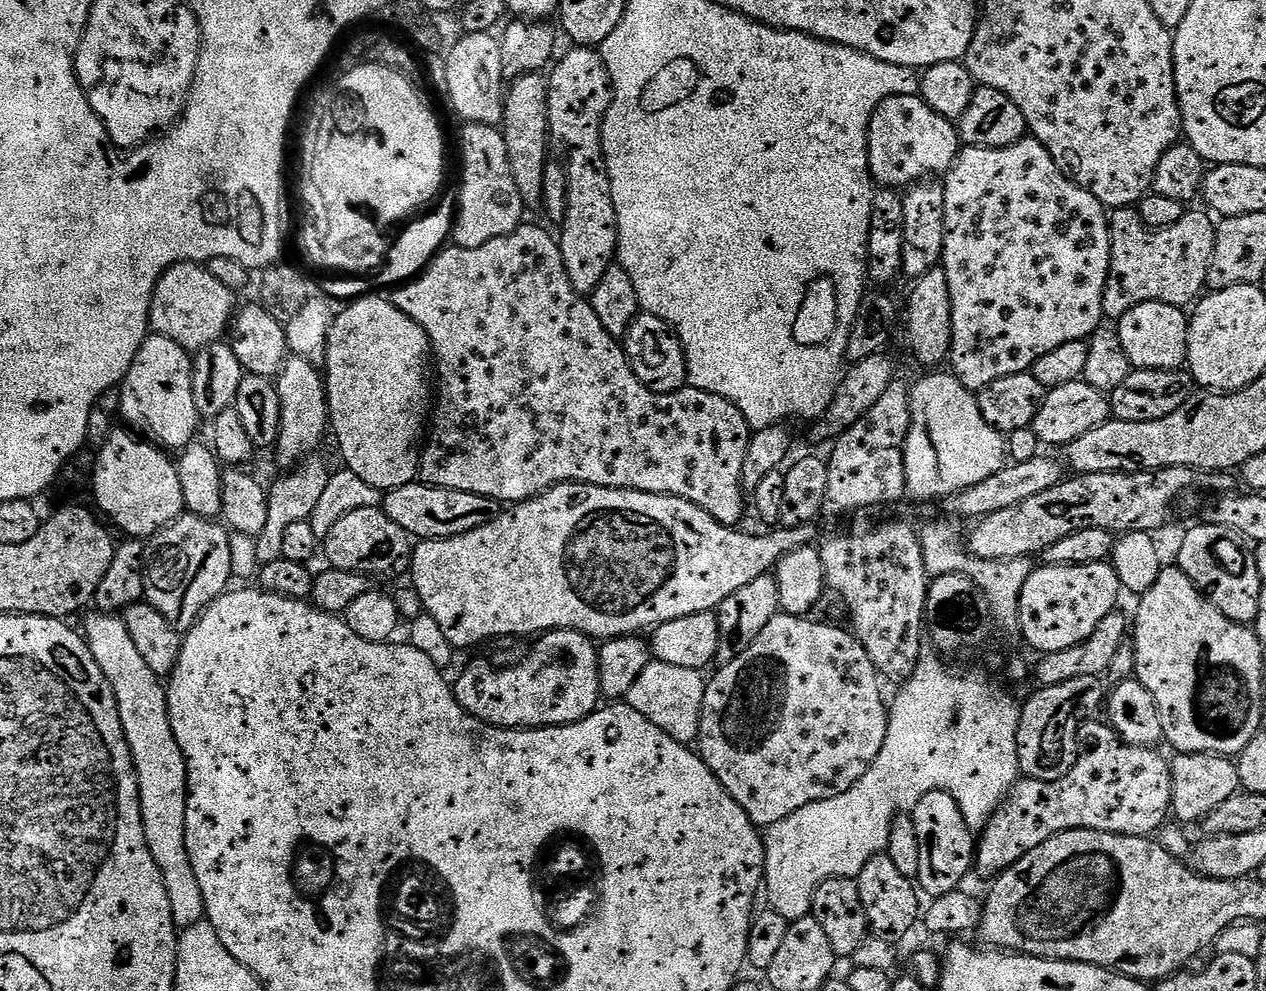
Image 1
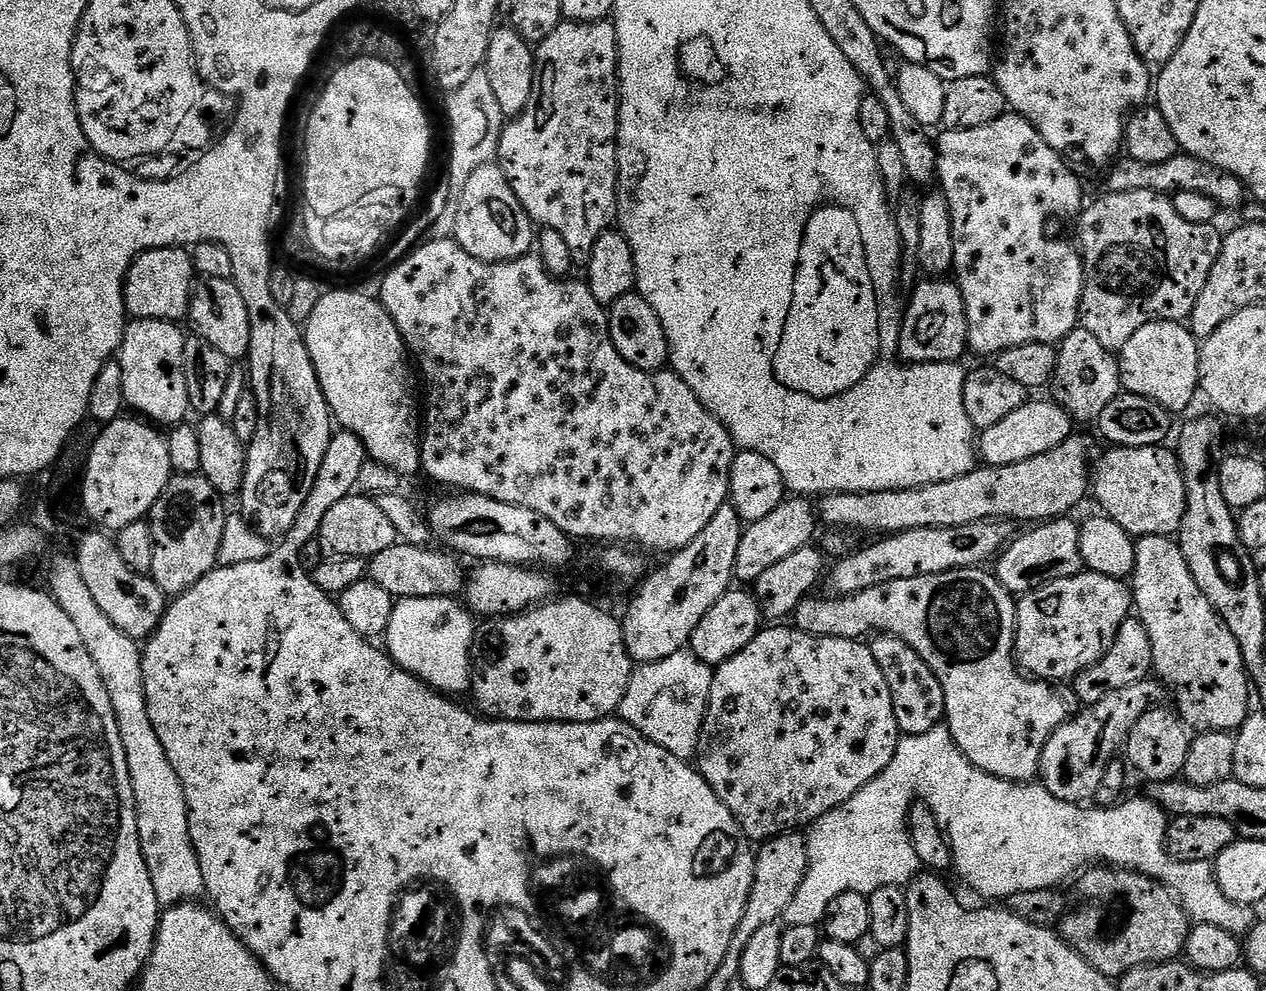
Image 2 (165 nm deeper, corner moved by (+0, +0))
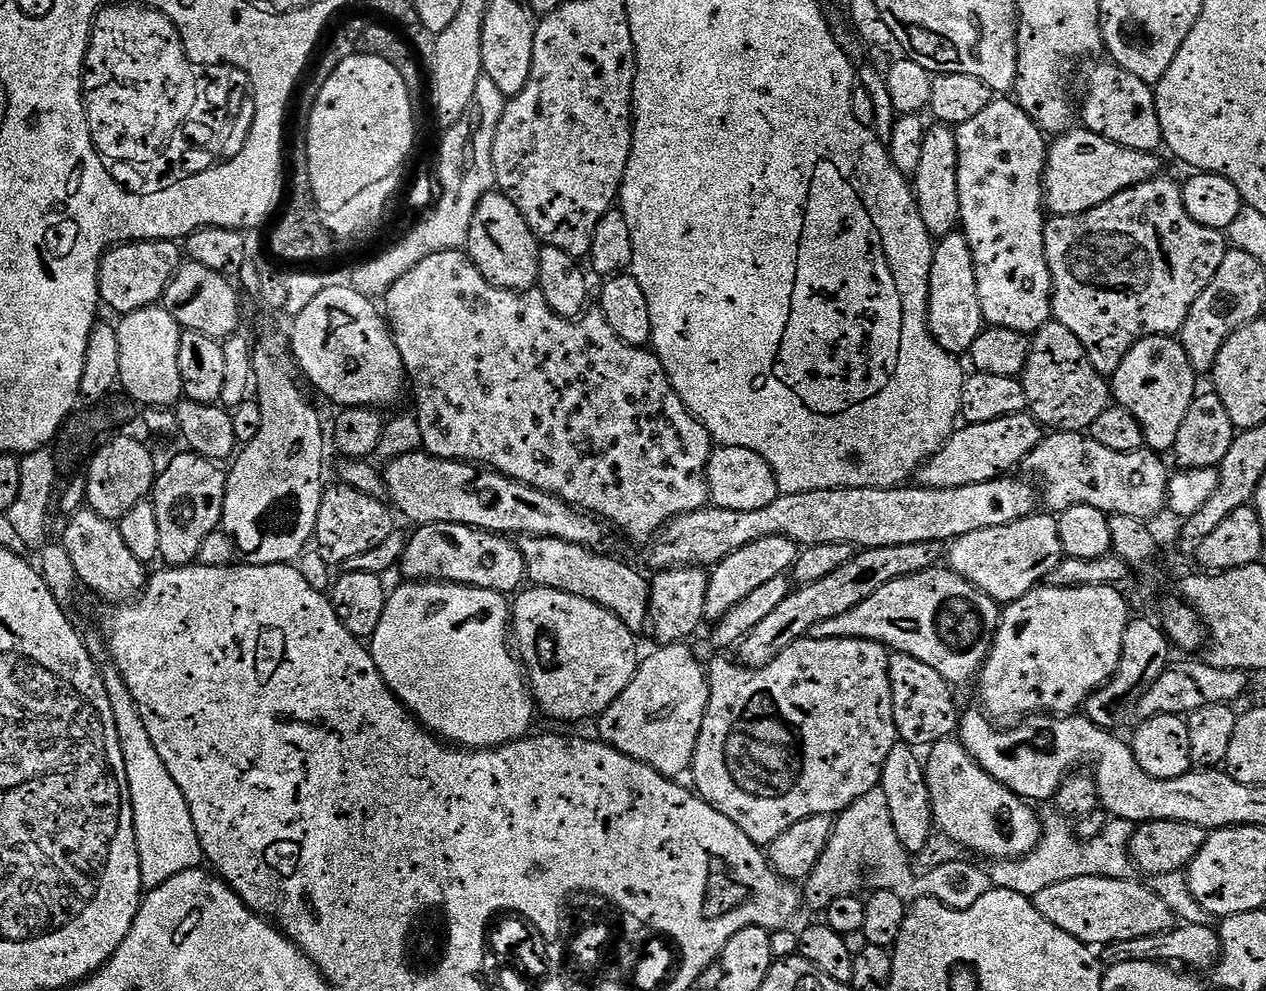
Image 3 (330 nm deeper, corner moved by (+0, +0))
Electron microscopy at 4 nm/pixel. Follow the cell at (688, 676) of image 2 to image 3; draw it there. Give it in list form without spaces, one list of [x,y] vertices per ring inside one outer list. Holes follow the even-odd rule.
[[[681,642],[679,644],[665,644],[657,647],[657,652],[652,652],[648,657],[639,661],[634,678],[630,682],[630,686],[626,686],[626,690],[622,690],[622,694],[611,706],[603,712],[598,718],[598,725],[600,724],[600,732],[598,732],[599,739],[603,740],[605,744],[609,744],[611,748],[618,749],[622,754],[626,754],[630,758],[634,758],[638,762],[642,762],[646,766],[650,766],[654,770],[658,770],[662,775],[669,778],[680,778],[680,775],[687,773],[692,766],[692,759],[696,753],[696,747],[698,746],[698,734],[702,730],[702,718],[706,714],[708,709],[708,673],[705,665],[700,665],[700,660],[694,653],[688,649],[687,643]]]

